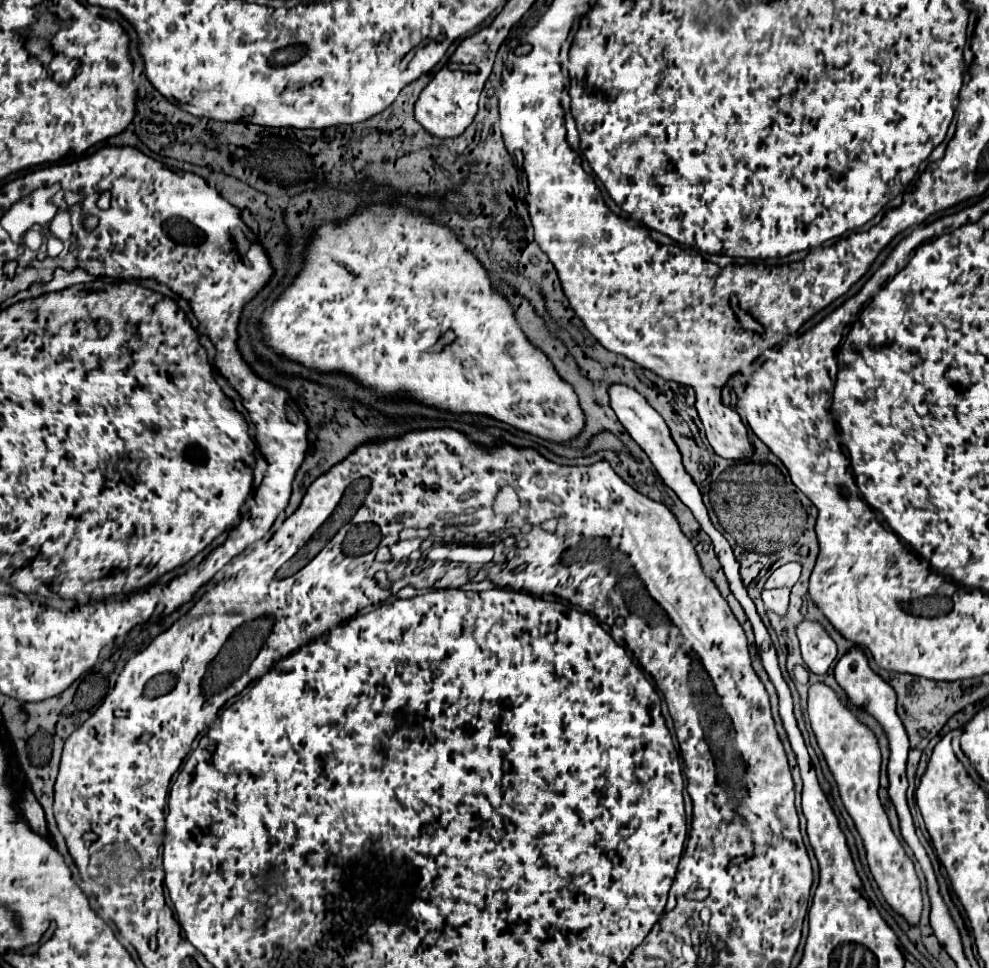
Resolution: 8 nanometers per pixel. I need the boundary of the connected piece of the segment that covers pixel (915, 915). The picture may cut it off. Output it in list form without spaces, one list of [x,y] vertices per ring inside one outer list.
[[[814,683],[814,685],[810,685],[810,691],[808,691],[808,715],[810,715],[810,725],[812,725],[812,729],[814,729],[814,735],[816,735],[816,739],[818,739],[818,745],[820,745],[820,749],[822,749],[822,753],[824,753],[824,759],[826,759],[826,763],[828,763],[828,767],[830,767],[830,771],[832,771],[832,775],[834,775],[834,779],[836,779],[836,783],[838,783],[838,789],[840,789],[840,795],[848,795],[852,801],[850,803],[846,803],[844,799],[842,799],[842,803],[844,803],[844,807],[846,807],[846,811],[850,813],[850,817],[852,817],[852,821],[854,821],[854,825],[856,825],[856,829],[858,829],[858,833],[860,833],[860,837],[862,837],[862,841],[864,841],[864,847],[866,847],[866,853],[868,853],[868,867],[870,867],[870,873],[872,873],[872,877],[874,877],[874,881],[878,883],[878,889],[880,889],[880,893],[884,895],[884,899],[886,899],[886,903],[894,909],[894,913],[898,913],[898,915],[902,915],[910,925],[918,925],[920,923],[920,915],[922,915],[922,893],[920,893],[920,881],[918,881],[918,875],[916,875],[916,869],[914,869],[914,863],[912,863],[912,859],[906,855],[906,851],[904,851],[904,847],[900,845],[900,841],[896,839],[896,835],[894,835],[894,831],[892,831],[892,827],[890,827],[890,821],[888,821],[888,817],[886,817],[886,813],[884,813],[884,809],[882,803],[880,803],[880,799],[878,799],[878,785],[880,785],[880,761],[882,761],[882,757],[880,757],[880,745],[878,745],[878,739],[876,739],[876,735],[874,735],[874,731],[870,729],[870,727],[866,727],[842,701],[840,701],[840,697],[826,685],[826,683]]]

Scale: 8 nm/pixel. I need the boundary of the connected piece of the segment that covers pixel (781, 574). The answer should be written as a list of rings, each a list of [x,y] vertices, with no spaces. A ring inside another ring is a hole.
[[[786,563],[782,567],[778,567],[764,583],[764,589],[772,589],[772,587],[792,587],[798,577],[800,577],[800,563]]]

